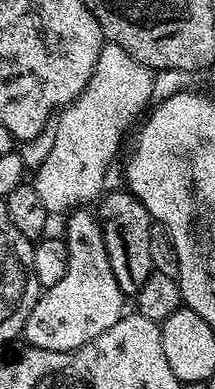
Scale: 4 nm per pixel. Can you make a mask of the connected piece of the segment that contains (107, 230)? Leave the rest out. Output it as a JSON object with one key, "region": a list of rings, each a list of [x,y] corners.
{"region":[[[119,189],[101,196],[96,214],[102,224],[102,236],[112,265],[112,277],[120,285],[123,296],[137,296],[138,290],[155,272],[152,265],[152,245],[150,244],[151,217],[148,209],[129,190]]]}

